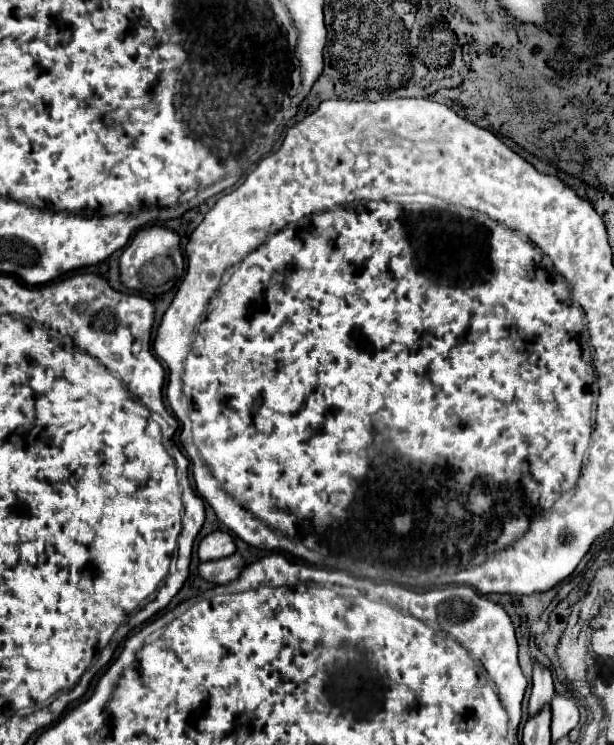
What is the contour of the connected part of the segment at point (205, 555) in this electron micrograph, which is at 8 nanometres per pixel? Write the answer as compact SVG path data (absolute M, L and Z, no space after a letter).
M211 532L207 534L201 542L199 542L199 560L205 562L205 560L219 560L219 558L225 558L225 556L231 556L233 552L237 550L233 538L229 532Z

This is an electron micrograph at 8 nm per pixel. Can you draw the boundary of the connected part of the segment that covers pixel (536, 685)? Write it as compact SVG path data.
M535 662L533 666L533 688L531 688L531 698L529 698L529 714L537 714L541 710L541 704L549 704L553 698L553 676L551 670Z

